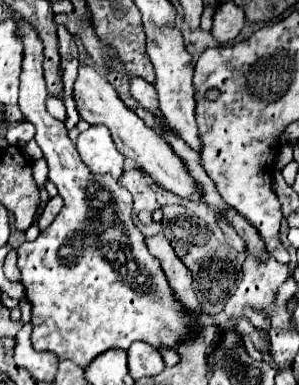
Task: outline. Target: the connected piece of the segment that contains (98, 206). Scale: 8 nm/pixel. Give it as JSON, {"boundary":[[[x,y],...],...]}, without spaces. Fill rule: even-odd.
{"boundary":[[[20,21],[20,35],[26,45],[22,75],[20,75],[20,111],[36,127],[36,143],[44,151],[50,175],[48,179],[58,187],[64,199],[62,211],[52,225],[44,229],[34,241],[24,241],[18,247],[18,269],[22,273],[22,285],[26,287],[26,299],[32,305],[32,345],[36,349],[54,351],[60,359],[72,359],[80,367],[90,363],[98,353],[120,347],[128,349],[134,341],[150,343],[152,347],[174,347],[178,339],[186,339],[186,327],[194,327],[194,319],[186,319],[186,311],[174,303],[174,293],[162,275],[158,259],[148,251],[142,231],[132,221],[132,195],[120,181],[110,175],[94,175],[80,159],[74,143],[68,137],[68,129],[62,121],[48,115],[44,101],[48,95],[44,71],[42,71],[42,43],[34,27]]]}

